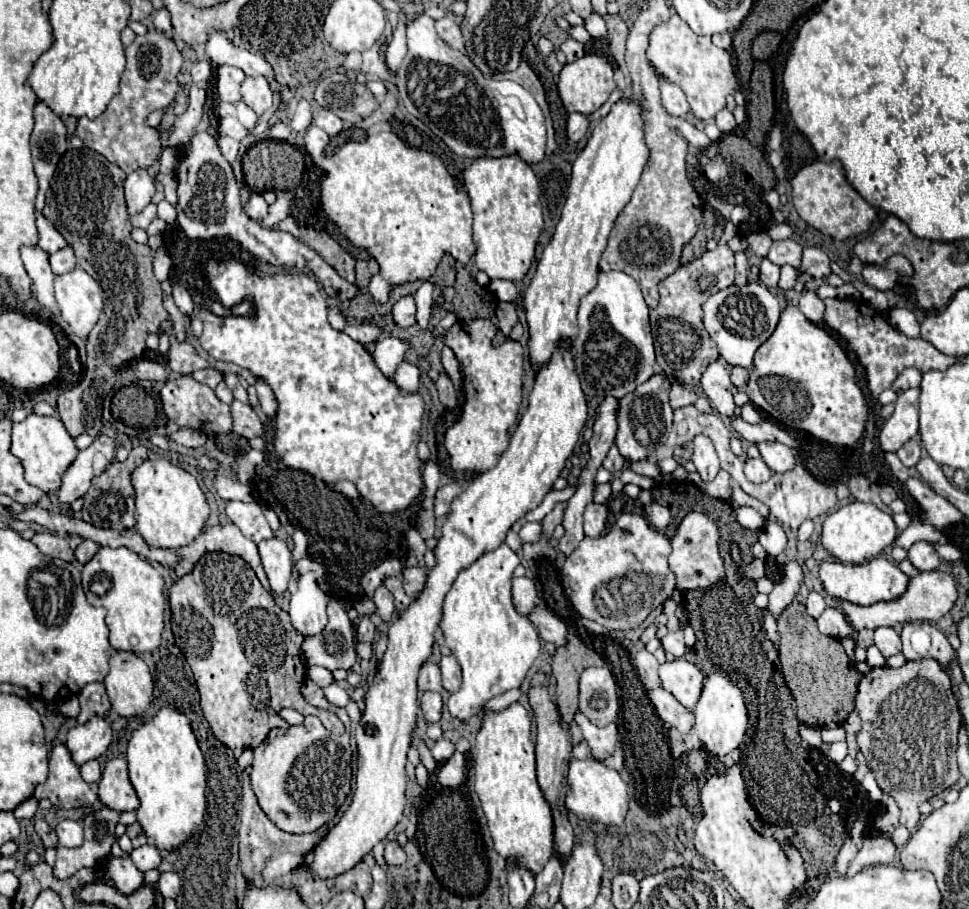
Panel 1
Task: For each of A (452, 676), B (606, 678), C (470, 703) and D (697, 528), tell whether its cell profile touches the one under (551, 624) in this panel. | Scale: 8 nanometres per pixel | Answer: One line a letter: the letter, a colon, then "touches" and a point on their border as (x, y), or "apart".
A: apart
B: apart
C: touches (536, 628)
D: apart

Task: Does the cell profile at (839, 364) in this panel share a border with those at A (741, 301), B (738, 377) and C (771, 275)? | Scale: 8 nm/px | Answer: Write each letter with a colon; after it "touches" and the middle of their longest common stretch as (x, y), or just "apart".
A: touches (765, 340)
B: touches (748, 379)
C: apart

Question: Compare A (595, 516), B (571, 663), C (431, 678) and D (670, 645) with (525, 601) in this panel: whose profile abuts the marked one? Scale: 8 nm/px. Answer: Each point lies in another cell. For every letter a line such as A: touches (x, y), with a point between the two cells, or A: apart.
A: apart
B: apart
C: apart
D: apart

